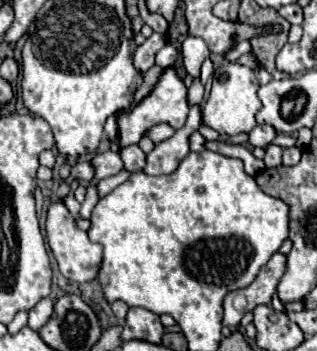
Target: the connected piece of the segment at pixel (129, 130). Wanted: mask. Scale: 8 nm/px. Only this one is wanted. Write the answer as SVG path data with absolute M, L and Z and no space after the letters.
M172 67L164 69L158 83L154 85L154 89L130 111L118 111L116 113L116 121L118 121L118 141L120 141L120 147L128 147L128 145L134 145L138 143L150 127L158 125L158 123L168 123L172 125L174 129L180 129L184 123L186 123L186 117L188 117L188 101L186 101L186 85L184 81L176 75L176 71Z

